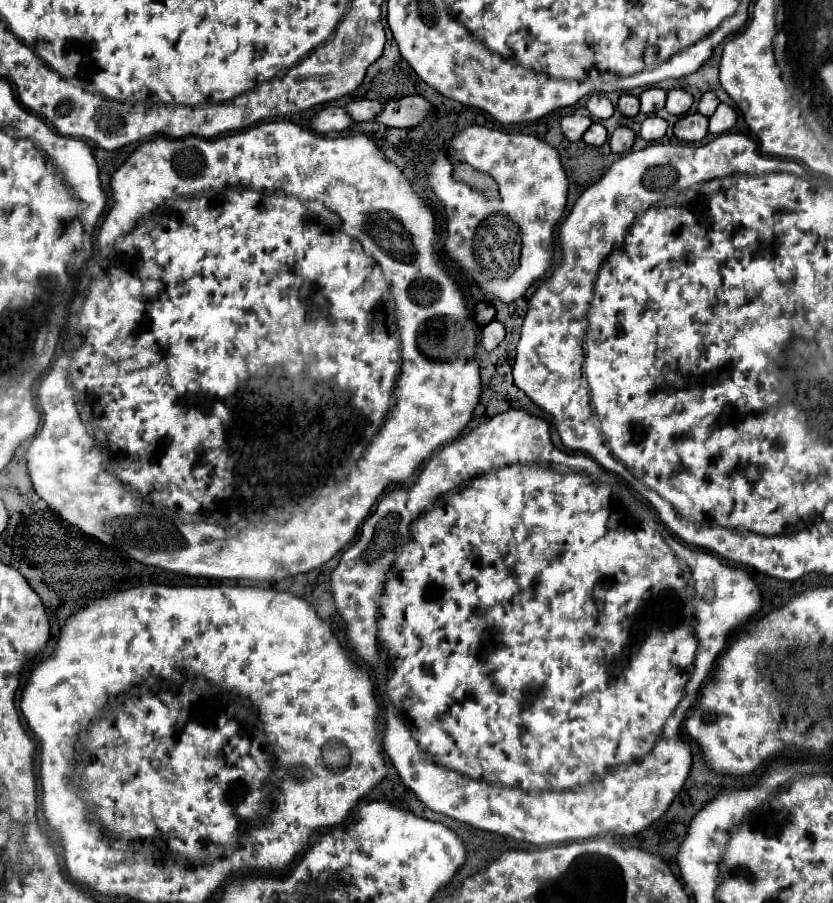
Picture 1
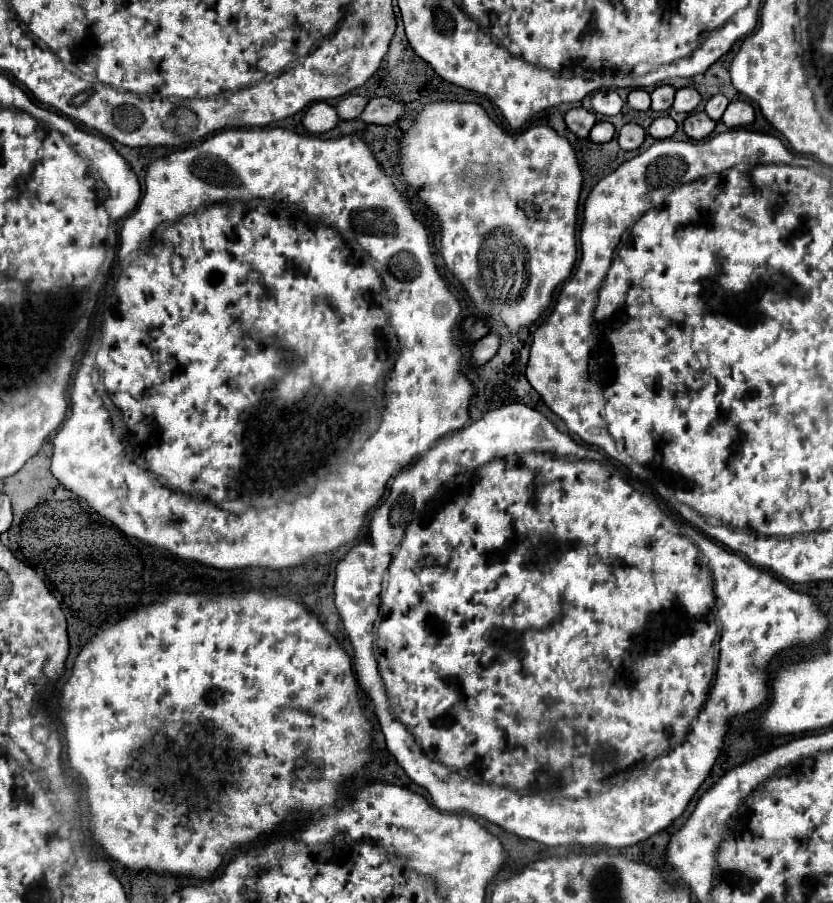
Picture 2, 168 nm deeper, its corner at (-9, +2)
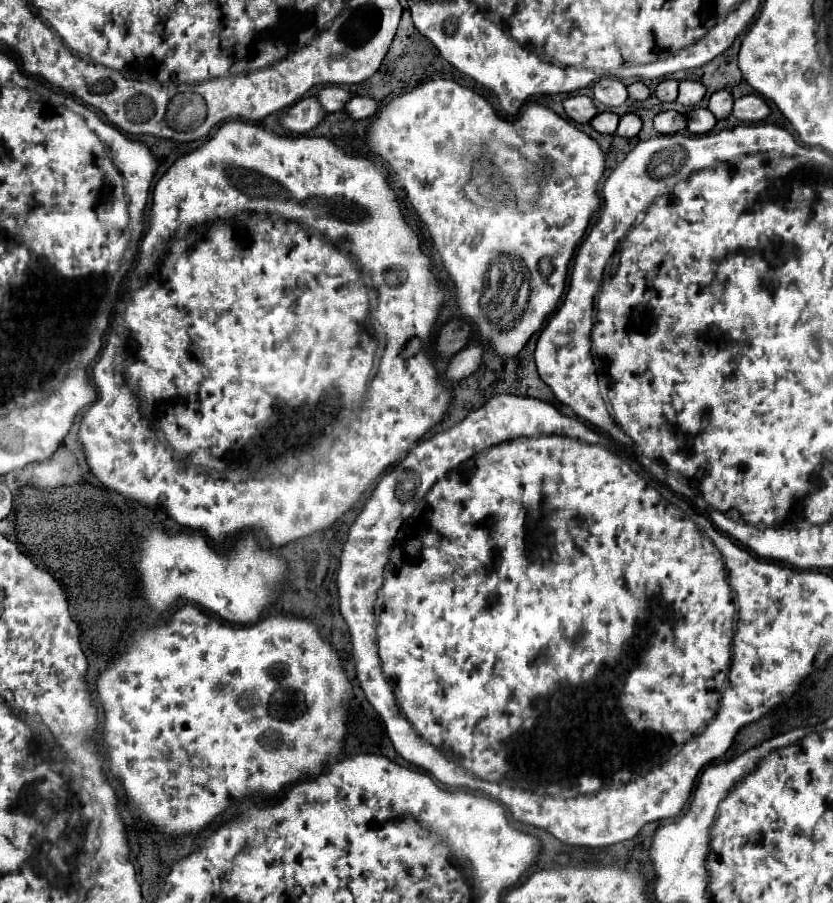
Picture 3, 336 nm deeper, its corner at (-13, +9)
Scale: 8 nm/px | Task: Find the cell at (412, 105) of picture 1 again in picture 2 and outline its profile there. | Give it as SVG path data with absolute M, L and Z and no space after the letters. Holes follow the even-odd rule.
M371 98L361 114L367 124L395 124L405 116L405 104L393 98Z

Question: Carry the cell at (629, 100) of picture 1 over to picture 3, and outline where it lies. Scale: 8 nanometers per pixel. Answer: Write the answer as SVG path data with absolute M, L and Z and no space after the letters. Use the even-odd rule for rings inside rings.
M631 83L627 91L629 91L629 97L635 101L645 101L649 97L649 89L643 83Z

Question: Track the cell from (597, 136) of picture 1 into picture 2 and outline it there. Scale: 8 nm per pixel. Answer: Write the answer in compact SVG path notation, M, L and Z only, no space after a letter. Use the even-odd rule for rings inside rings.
M597 122L591 130L591 140L593 142L609 142L615 136L615 128L611 122Z

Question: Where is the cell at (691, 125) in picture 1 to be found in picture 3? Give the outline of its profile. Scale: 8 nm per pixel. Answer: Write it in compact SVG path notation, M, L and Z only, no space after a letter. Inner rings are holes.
M695 107L689 111L687 115L687 129L695 135L703 135L703 133L709 133L713 127L715 127L717 119L713 117L713 113L705 107Z

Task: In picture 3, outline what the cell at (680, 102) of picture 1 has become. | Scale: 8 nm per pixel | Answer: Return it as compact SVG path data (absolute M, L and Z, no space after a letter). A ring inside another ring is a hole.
M681 81L679 83L679 97L677 97L677 101L681 105L693 107L703 97L705 97L705 85L703 83L699 83L699 81Z

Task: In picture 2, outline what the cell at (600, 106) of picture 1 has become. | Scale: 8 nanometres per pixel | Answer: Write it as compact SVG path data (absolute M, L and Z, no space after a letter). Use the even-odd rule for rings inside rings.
M599 90L599 92L595 92L591 102L593 102L593 110L603 116L615 116L623 106L623 102L615 90Z

